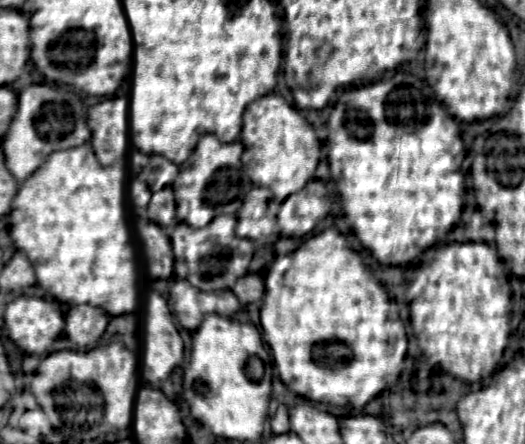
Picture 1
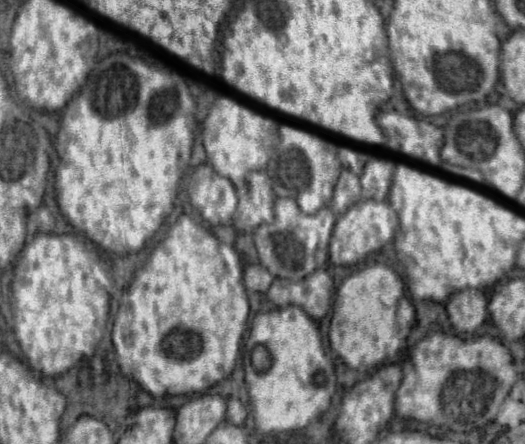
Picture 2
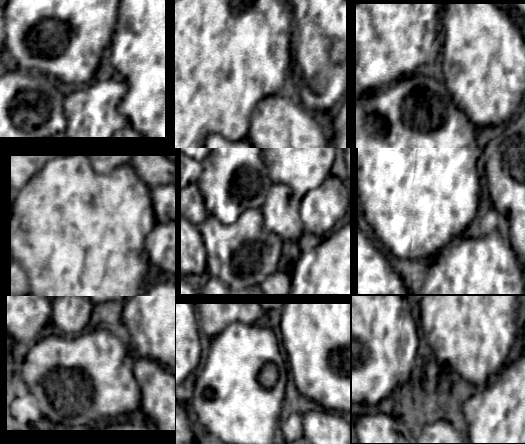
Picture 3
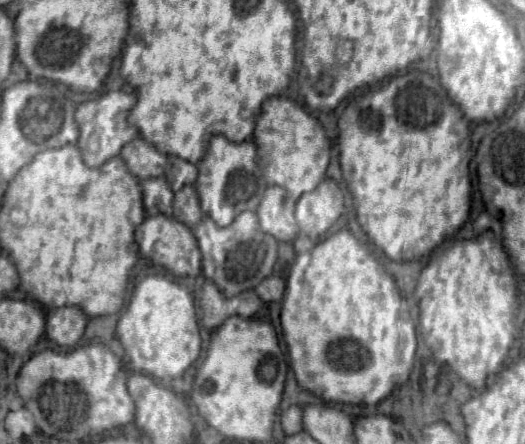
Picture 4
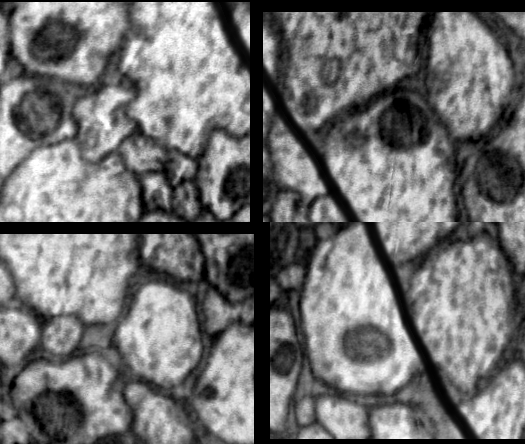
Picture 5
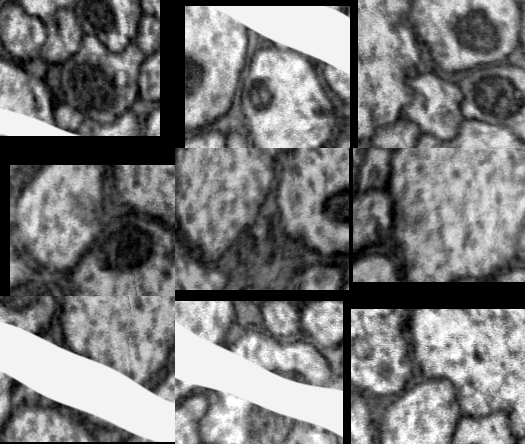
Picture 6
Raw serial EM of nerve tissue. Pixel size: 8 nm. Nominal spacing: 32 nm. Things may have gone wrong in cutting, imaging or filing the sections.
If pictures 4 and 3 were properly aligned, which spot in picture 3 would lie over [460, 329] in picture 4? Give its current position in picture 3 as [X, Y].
[461, 328]

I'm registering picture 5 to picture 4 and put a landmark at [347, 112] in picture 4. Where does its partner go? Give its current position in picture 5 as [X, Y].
[332, 132]

